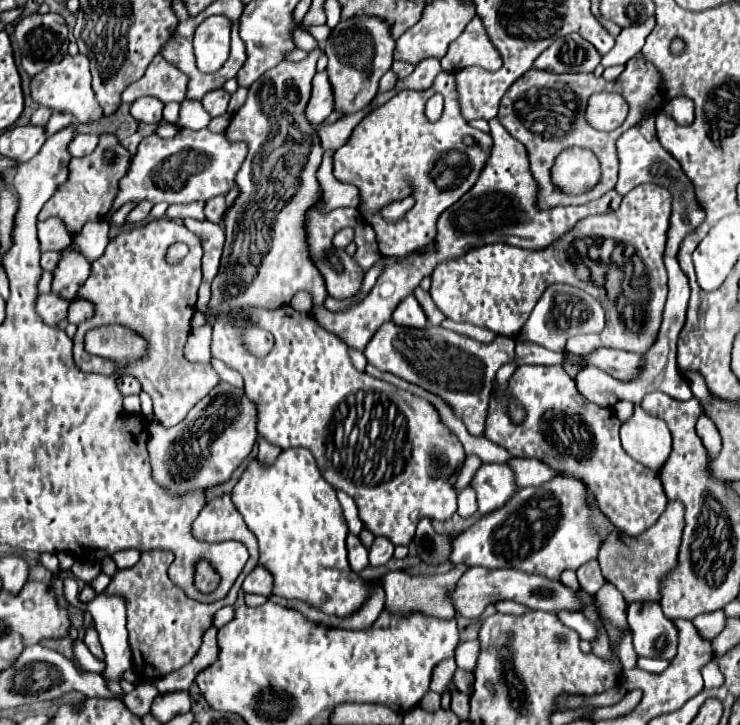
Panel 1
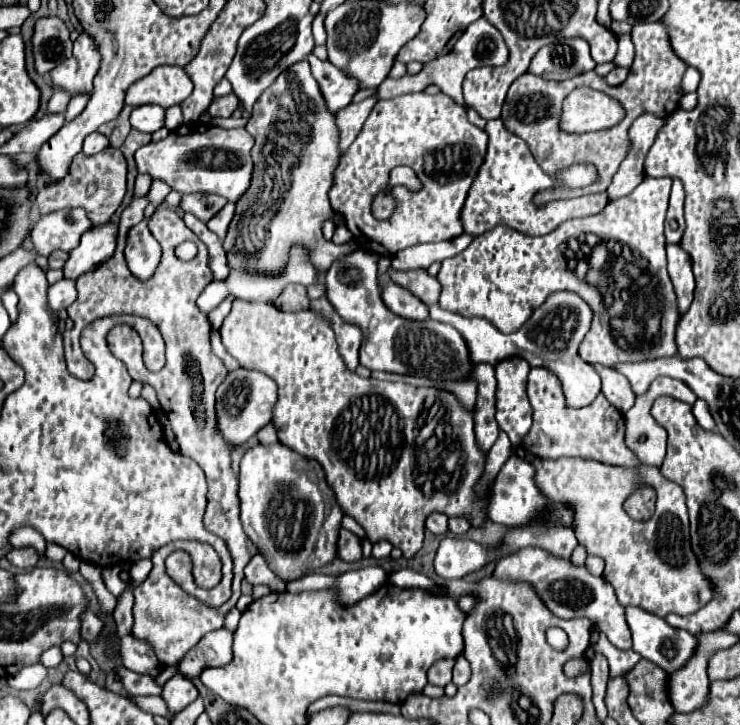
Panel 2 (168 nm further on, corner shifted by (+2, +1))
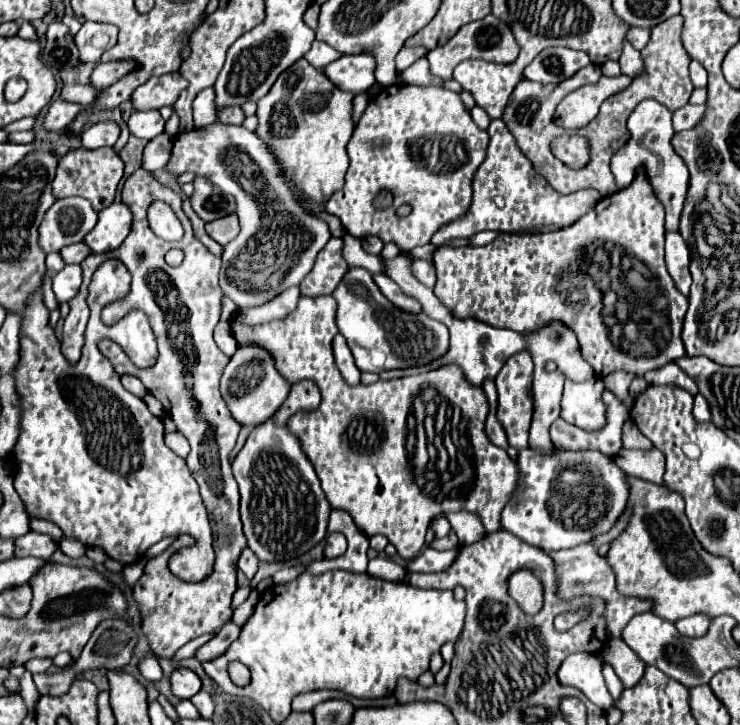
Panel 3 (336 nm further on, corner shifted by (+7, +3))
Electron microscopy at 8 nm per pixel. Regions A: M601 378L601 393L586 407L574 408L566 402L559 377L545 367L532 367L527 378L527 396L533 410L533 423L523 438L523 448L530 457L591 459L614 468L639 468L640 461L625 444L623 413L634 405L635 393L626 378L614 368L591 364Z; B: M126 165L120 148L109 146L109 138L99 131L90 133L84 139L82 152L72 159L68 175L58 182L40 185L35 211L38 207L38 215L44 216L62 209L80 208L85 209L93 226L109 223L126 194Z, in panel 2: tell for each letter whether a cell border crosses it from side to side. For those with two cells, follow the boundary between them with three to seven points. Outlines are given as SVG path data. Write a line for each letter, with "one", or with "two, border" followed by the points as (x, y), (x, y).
A: two, border (601, 391), (611, 403), (622, 414)
B: two, border (108, 146), (94, 154), (81, 152)

